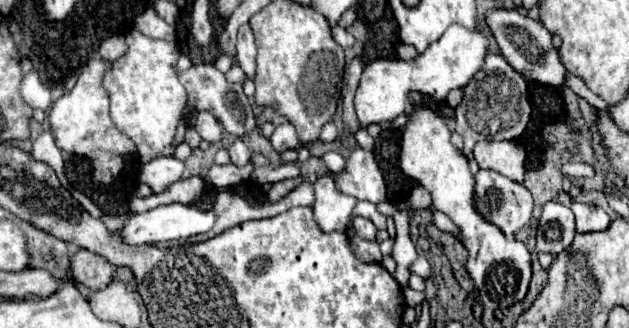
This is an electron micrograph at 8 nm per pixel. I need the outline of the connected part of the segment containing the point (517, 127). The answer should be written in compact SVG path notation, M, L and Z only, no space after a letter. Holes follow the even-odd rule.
M488 53L484 67L474 75L472 83L468 83L464 87L464 99L460 101L460 105L454 111L456 111L456 133L460 133L462 139L464 139L462 153L468 159L472 159L472 147L478 141L478 137L482 137L482 135L488 141L514 141L524 133L524 129L530 121L530 113L532 113L532 107L530 107L530 101L528 101L526 79L522 75L518 75L504 61L504 57L500 53ZM488 81L494 81L494 83L498 81L496 83L498 87L496 89L490 89L490 87L486 89ZM470 89L474 91L472 97L470 97Z

